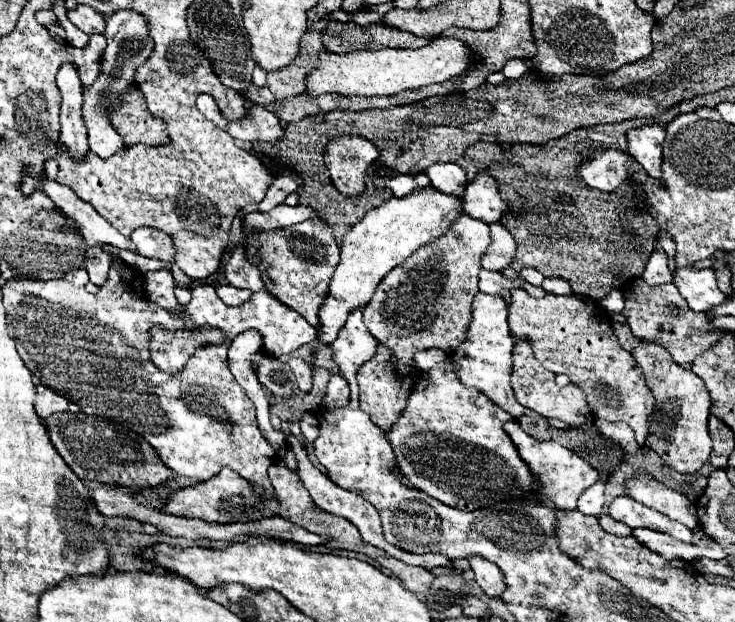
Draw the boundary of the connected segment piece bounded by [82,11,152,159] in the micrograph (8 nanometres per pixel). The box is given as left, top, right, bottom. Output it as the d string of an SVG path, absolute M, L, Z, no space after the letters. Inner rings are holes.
M120 11L106 19L106 31L104 37L108 41L108 47L100 59L100 75L92 85L84 87L84 105L82 105L82 117L88 127L90 137L90 149L96 151L98 157L108 159L114 153L118 153L124 147L122 135L116 131L116 127L110 121L110 115L122 107L120 95L128 93L134 85L134 75L140 65L146 63L146 59L152 53L152 39L148 37L146 21L136 11Z

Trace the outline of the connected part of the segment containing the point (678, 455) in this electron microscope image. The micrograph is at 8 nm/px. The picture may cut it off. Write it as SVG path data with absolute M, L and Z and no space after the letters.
M644 343L632 351L634 359L646 375L646 385L650 387L656 405L650 421L648 447L652 447L666 465L680 473L696 473L706 463L712 453L712 439L708 435L708 417L712 399L700 377L696 377L688 367L682 367L668 357L668 351L654 343Z

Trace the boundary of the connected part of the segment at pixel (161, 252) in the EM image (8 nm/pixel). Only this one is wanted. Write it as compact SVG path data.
M142 227L132 233L132 241L140 247L140 255L158 259L162 263L176 263L176 245L164 231Z

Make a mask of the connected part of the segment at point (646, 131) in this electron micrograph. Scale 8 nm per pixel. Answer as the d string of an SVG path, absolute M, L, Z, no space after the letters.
M642 125L626 133L628 153L646 169L648 175L660 179L660 161L662 161L662 143L664 127L662 125Z

